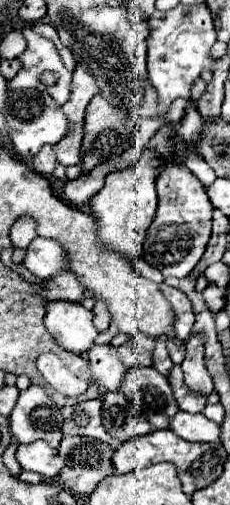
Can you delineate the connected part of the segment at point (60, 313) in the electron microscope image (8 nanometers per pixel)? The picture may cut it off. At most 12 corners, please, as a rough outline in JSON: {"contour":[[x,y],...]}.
{"contour":[[49,301],[45,327],[65,351],[95,345],[93,313],[81,303]]}

